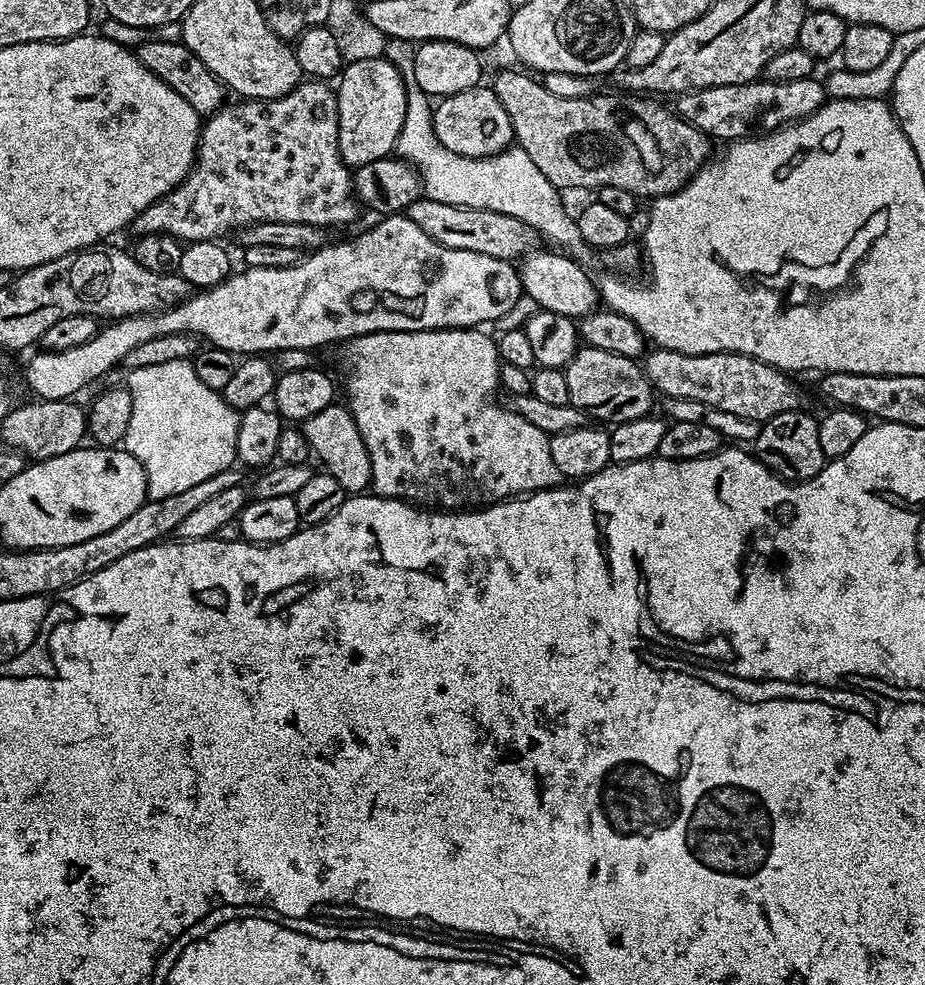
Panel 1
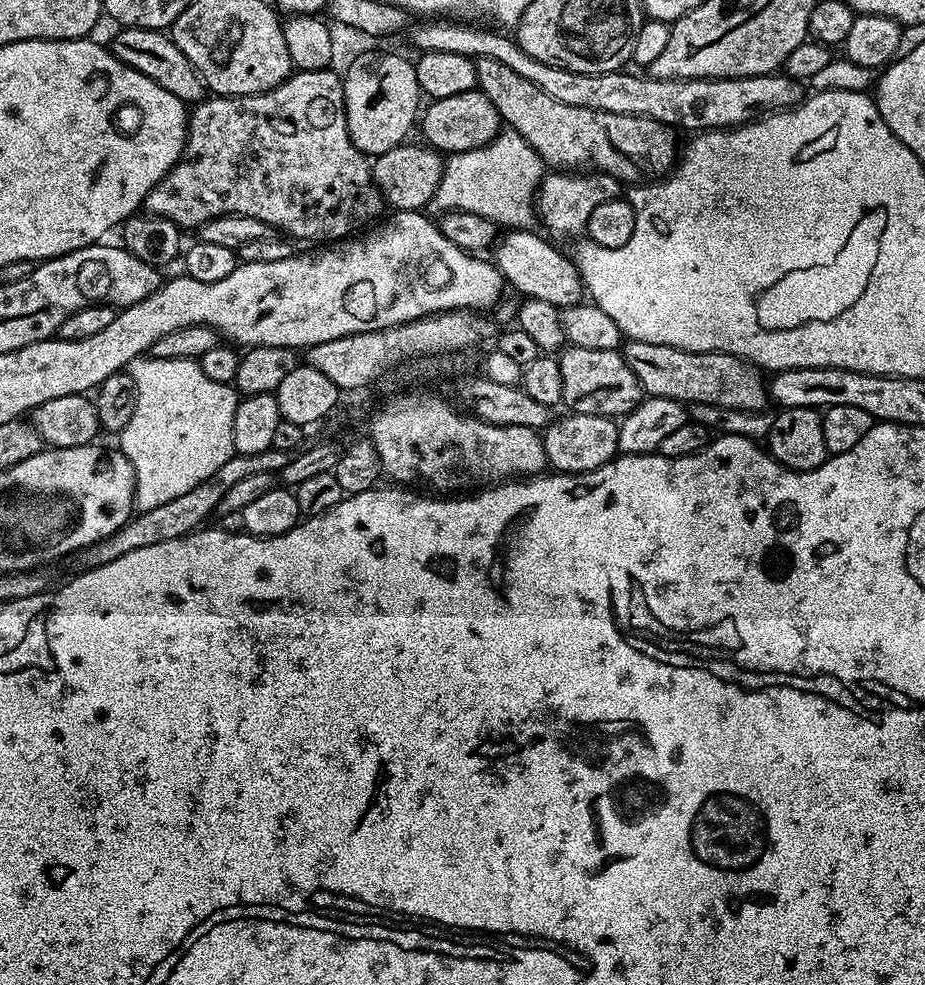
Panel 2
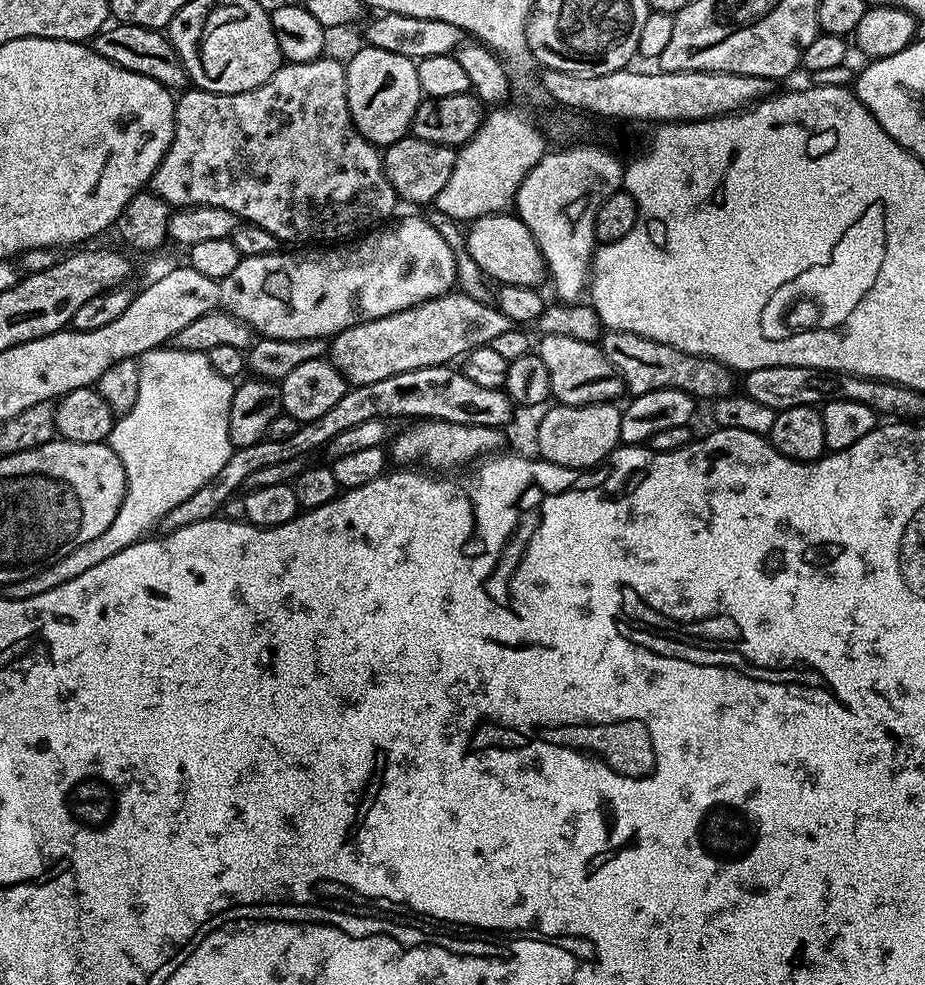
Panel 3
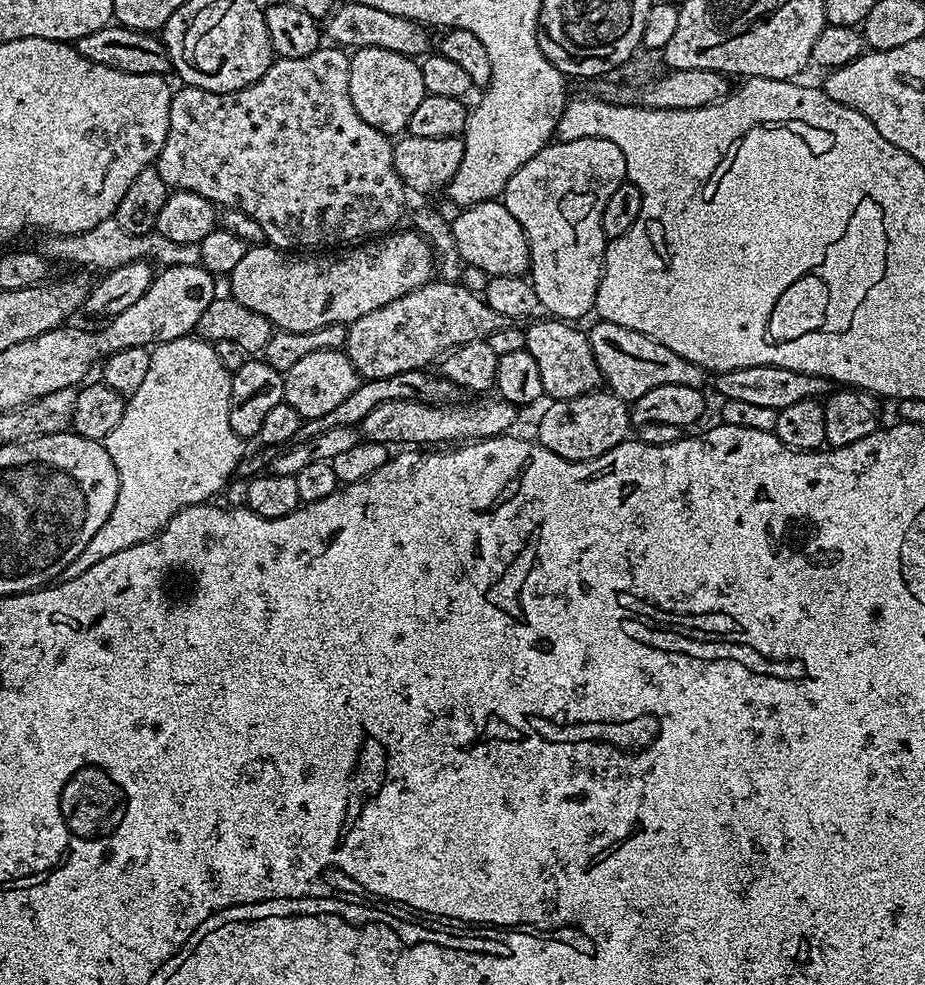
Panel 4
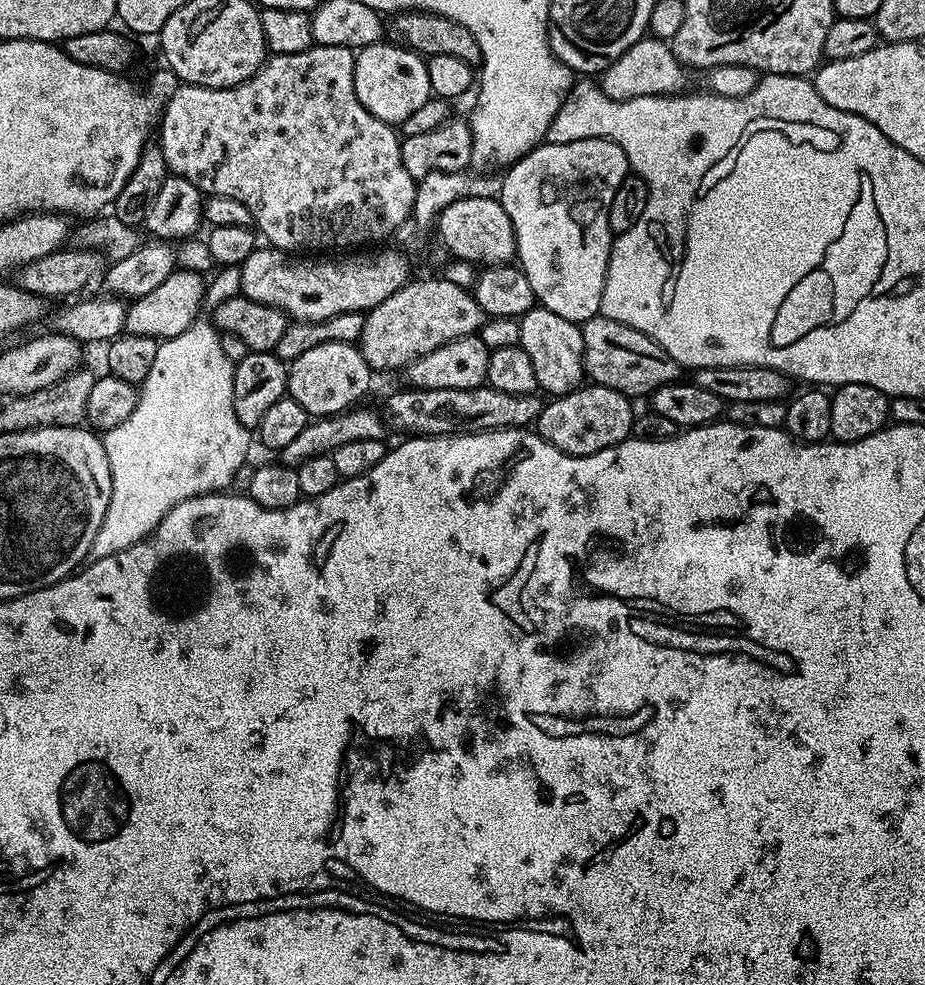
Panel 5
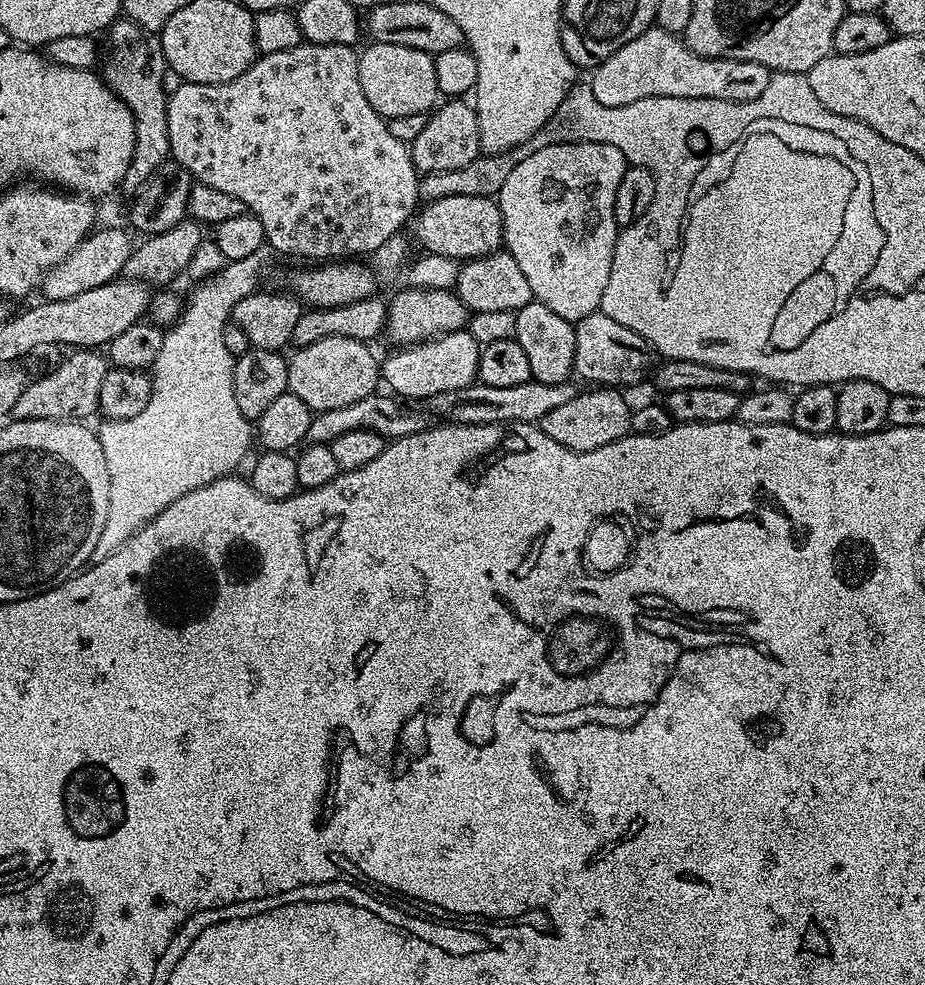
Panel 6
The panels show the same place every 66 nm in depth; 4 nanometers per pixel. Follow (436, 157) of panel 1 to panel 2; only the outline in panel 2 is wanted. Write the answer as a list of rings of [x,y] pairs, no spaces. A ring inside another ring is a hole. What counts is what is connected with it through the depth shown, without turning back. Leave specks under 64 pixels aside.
[[[504,130],[486,146],[469,152],[453,152],[445,159],[444,177],[436,191],[435,203],[441,204],[441,209],[444,210],[478,214],[508,230],[528,230],[533,227],[534,201],[537,199],[537,189],[545,175],[546,165],[534,150],[534,146],[530,146],[530,142],[526,142],[526,138],[522,138],[516,132]]]

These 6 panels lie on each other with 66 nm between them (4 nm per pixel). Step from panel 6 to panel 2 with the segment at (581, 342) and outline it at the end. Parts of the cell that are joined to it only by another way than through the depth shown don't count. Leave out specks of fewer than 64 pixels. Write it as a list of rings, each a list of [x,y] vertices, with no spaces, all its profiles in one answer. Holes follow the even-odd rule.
[[[628,340],[622,355],[648,396],[678,400],[685,406],[709,404],[739,412],[762,412],[769,407],[765,373],[740,356],[725,352],[687,352],[637,340]]]

